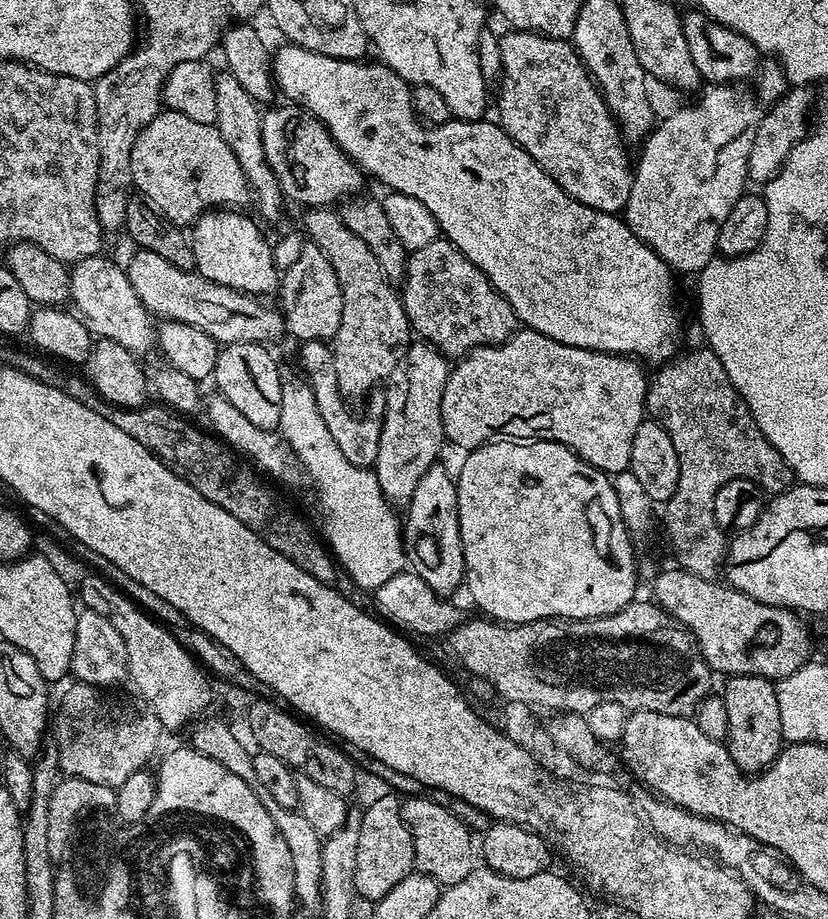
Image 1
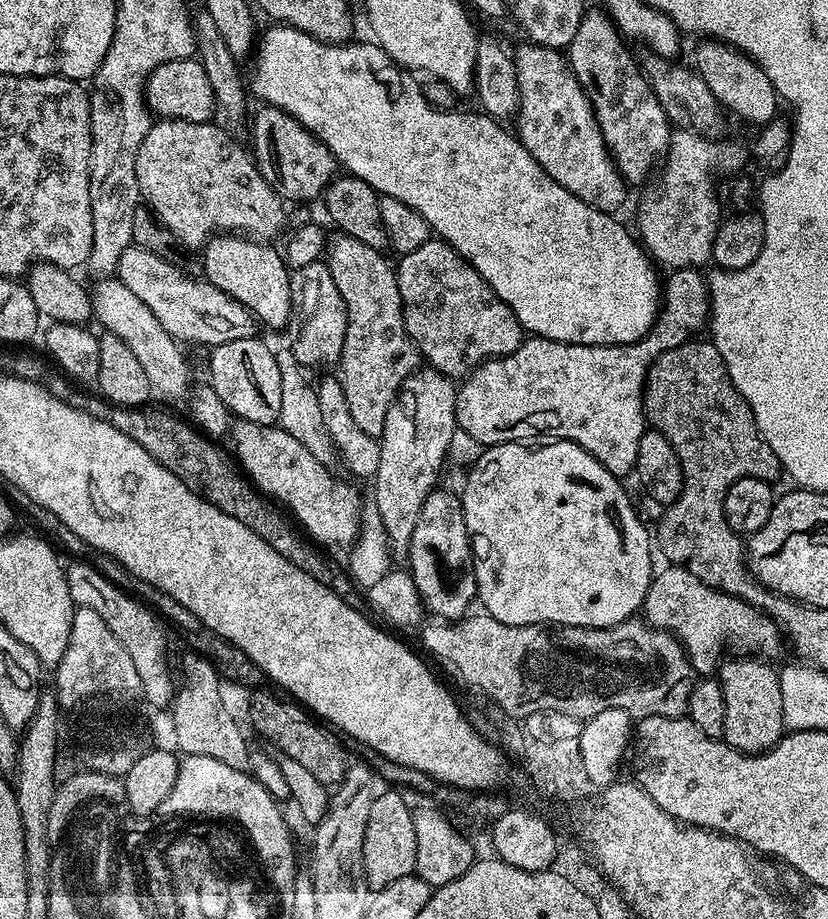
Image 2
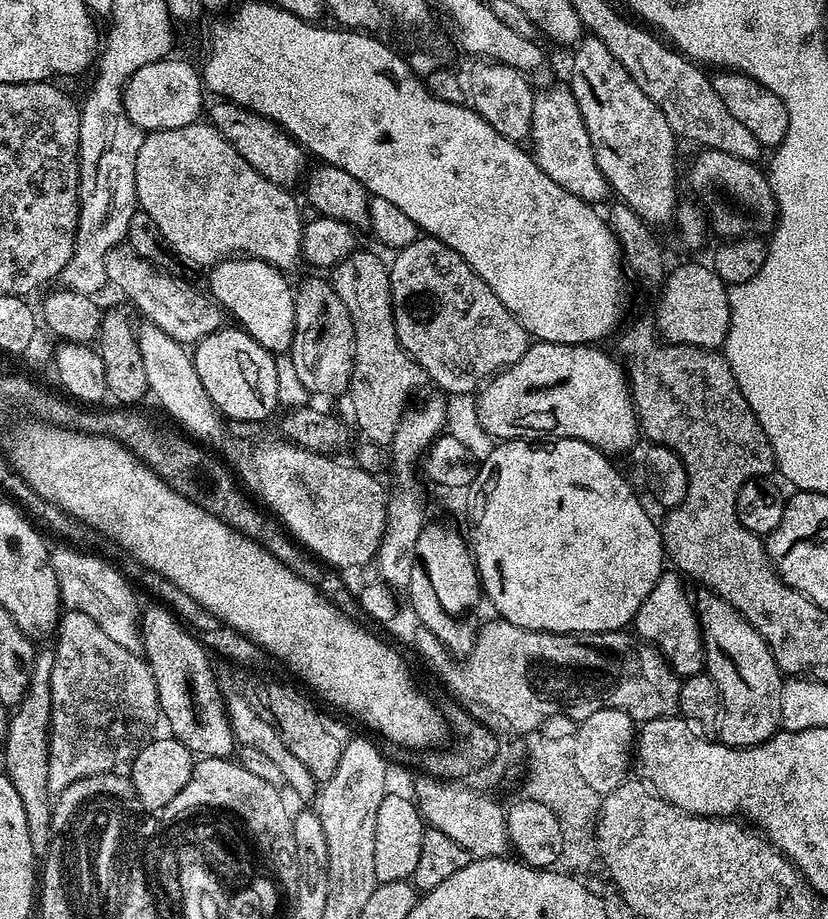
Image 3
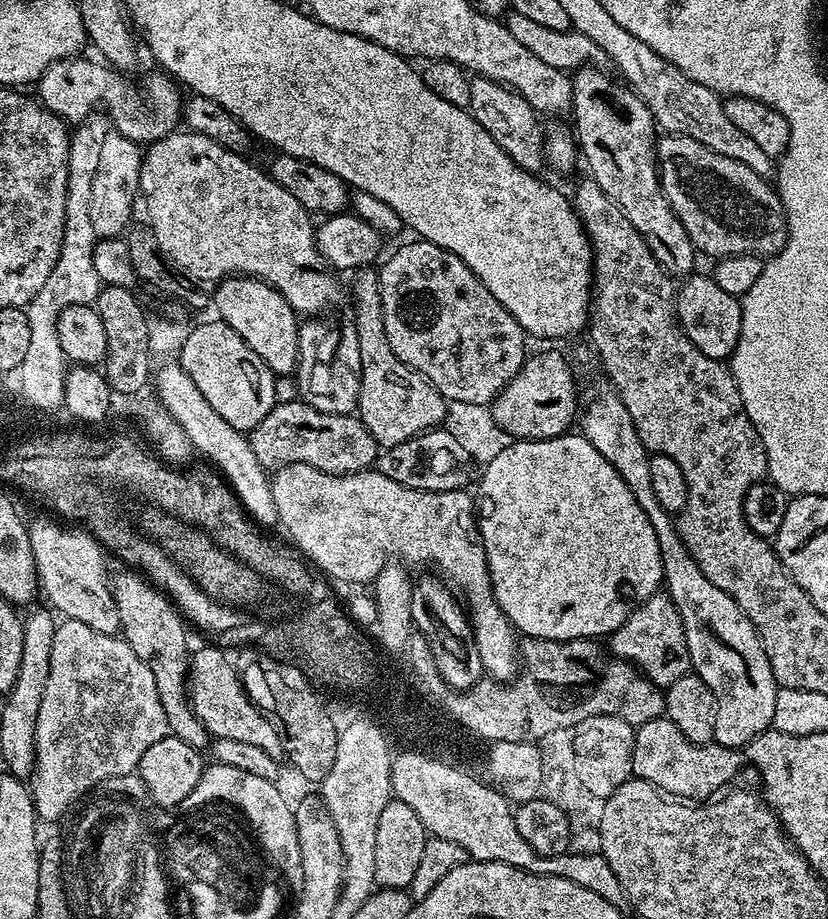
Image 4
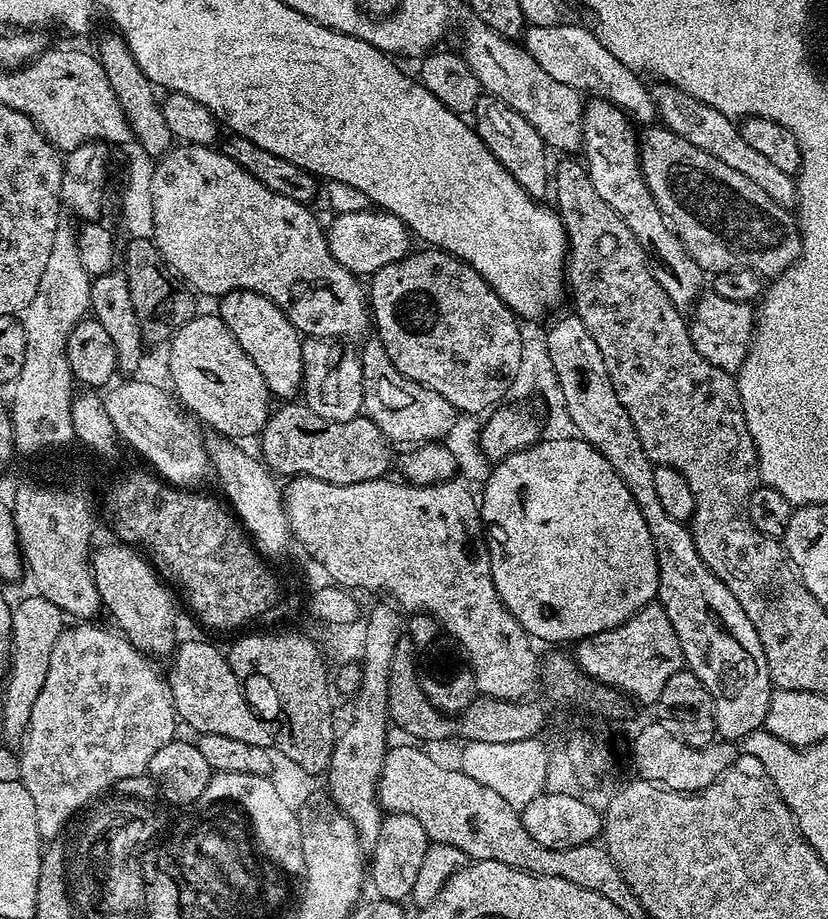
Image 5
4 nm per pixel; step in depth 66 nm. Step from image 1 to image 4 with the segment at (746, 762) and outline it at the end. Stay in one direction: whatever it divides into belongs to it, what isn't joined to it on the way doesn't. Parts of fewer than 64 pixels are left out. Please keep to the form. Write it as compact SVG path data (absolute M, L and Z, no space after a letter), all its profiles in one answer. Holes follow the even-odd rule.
M605 386L605 388L593 390L592 397L585 404L583 401L582 407L579 409L578 428L594 446L594 450L598 450L598 454L602 454L602 458L606 458L606 462L610 462L610 466L614 466L614 470L618 470L618 478L622 478L622 482L626 482L626 486L630 486L630 494L634 494L638 506L646 514L646 518L650 518L650 526L654 526L654 534L658 538L658 550L662 558L663 587L682 618L682 628L686 630L686 646L690 650L692 672L700 676L702 682L706 682L706 686L712 688L716 699L712 740L724 748L743 750L751 740L758 738L762 733L772 728L774 702L778 691L774 670L766 658L766 650L762 646L760 635L756 633L756 628L750 622L750 618L746 618L746 614L742 614L738 602L734 602L734 598L730 598L730 594L726 594L726 590L718 590L718 586L714 586L714 582L710 582L710 578L706 578L706 574L702 574L702 570L698 570L694 558L688 555L686 546L676 529L673 513L662 510L662 505L658 503L658 497L654 495L650 483L649 450L646 446L642 446L642 438L638 438L638 430L634 430L630 410L626 410L626 406L615 388Z

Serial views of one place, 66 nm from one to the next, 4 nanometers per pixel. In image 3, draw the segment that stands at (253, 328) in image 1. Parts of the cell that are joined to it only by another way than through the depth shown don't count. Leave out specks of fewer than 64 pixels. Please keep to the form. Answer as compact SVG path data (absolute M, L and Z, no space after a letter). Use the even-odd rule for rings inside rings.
M128 243L114 246L106 254L106 278L111 287L116 287L138 311L147 323L158 326L170 338L185 346L195 345L197 340L217 332L225 323L226 316L219 304L207 291L199 292L184 280L172 276L171 271L161 270L142 258Z

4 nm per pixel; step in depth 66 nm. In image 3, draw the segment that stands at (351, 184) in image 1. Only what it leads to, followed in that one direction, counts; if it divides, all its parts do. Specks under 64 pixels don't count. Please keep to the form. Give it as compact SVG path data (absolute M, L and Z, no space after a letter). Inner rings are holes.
M216 98L213 101L206 108L207 123L213 124L218 134L222 134L222 138L226 138L226 142L230 142L230 146L234 146L234 150L238 150L238 154L242 154L242 158L246 158L246 162L250 162L250 166L258 170L258 174L279 184L281 188L291 189L292 184L301 183L306 172L306 152L288 133L281 132L273 120L249 112L230 100Z

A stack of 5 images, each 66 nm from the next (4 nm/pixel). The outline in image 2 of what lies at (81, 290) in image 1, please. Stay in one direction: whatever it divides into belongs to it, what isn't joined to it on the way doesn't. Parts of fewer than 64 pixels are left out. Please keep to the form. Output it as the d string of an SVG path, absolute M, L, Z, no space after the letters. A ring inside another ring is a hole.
M100 278L90 292L92 311L95 319L100 319L100 328L106 332L113 332L126 346L138 362L142 362L142 370L146 370L146 378L150 378L153 389L157 393L176 400L188 388L188 364L184 361L181 345L164 329L162 322L150 314L150 306L141 302L119 278Z

